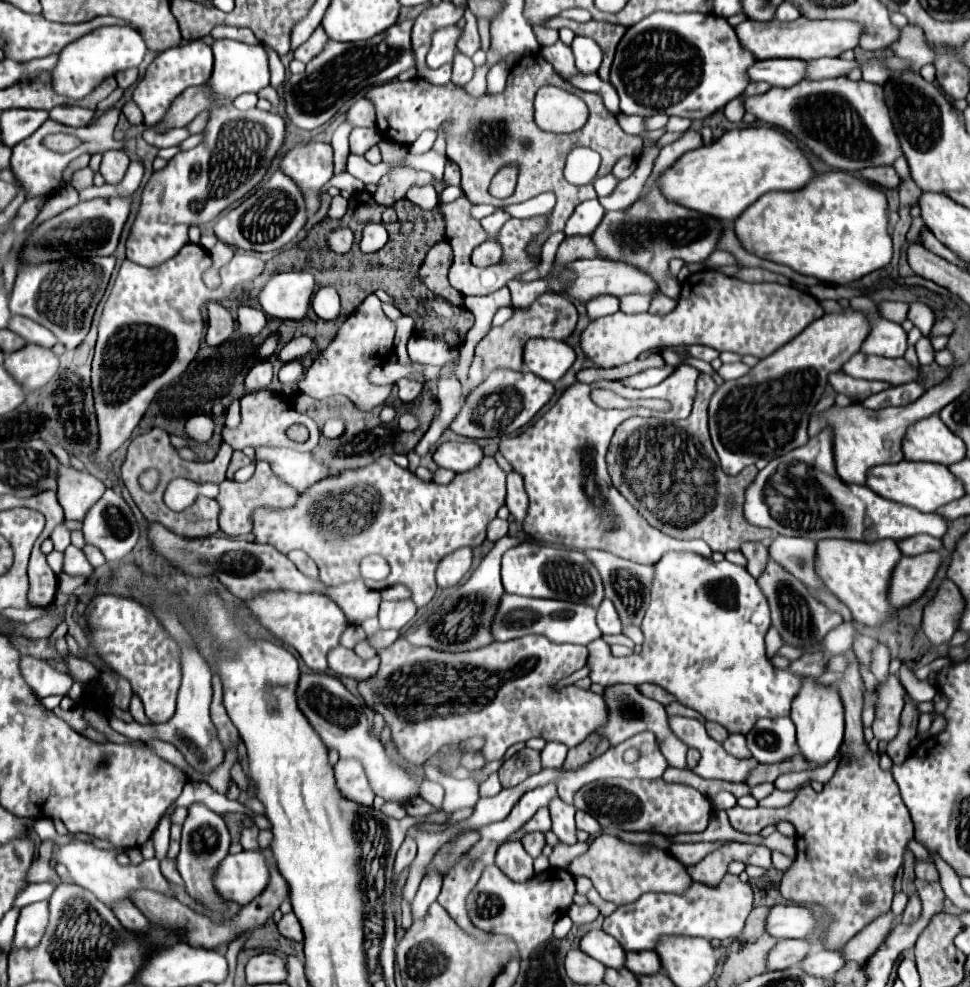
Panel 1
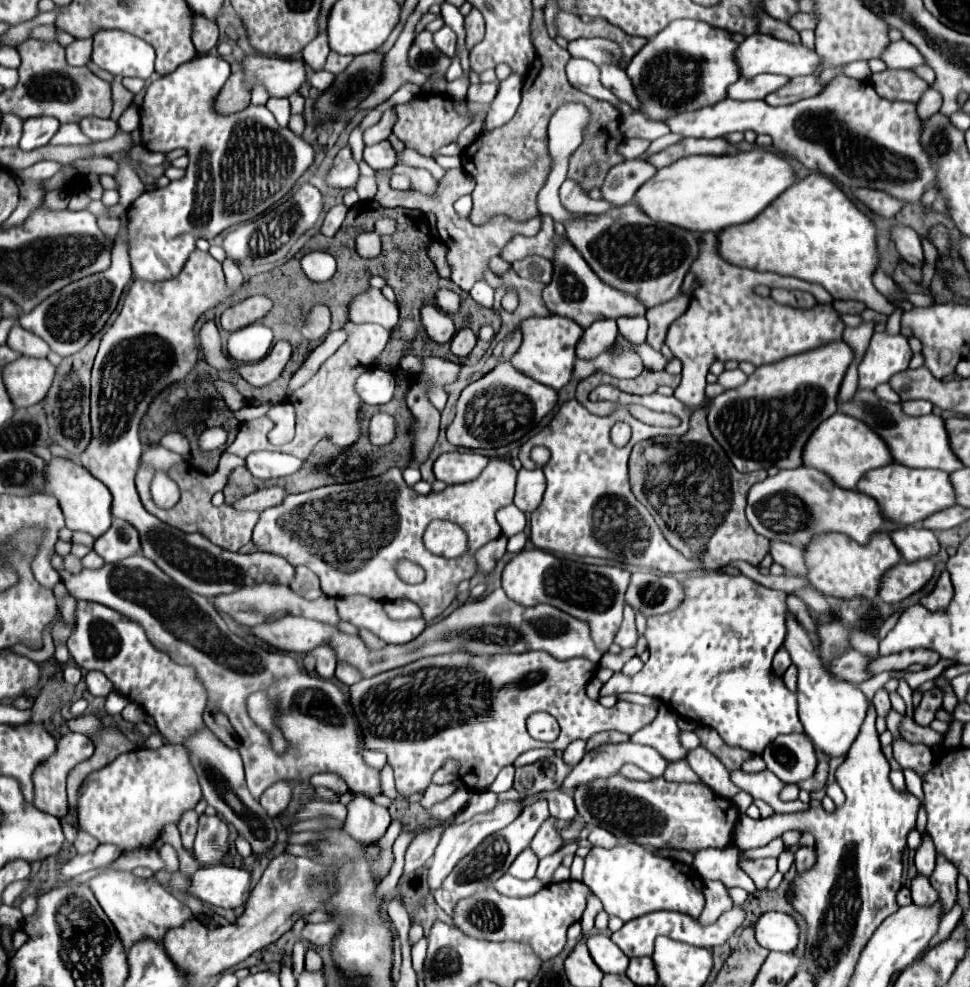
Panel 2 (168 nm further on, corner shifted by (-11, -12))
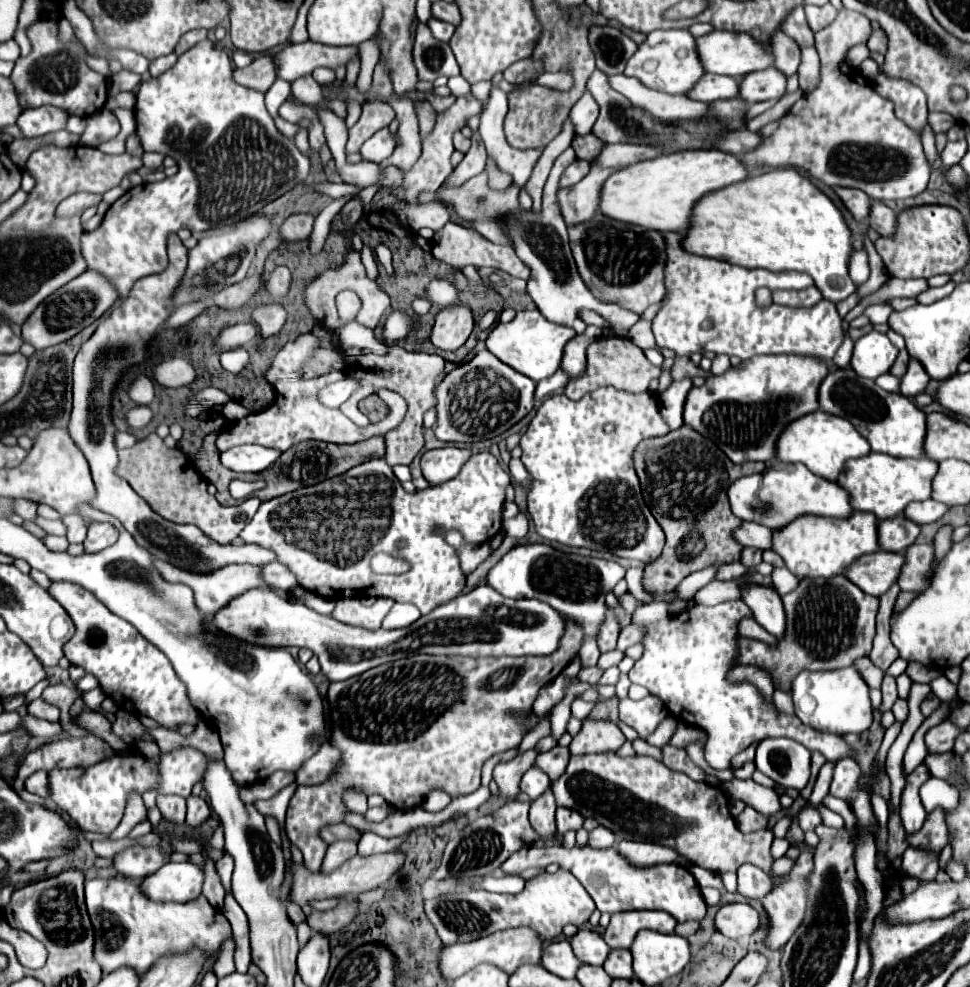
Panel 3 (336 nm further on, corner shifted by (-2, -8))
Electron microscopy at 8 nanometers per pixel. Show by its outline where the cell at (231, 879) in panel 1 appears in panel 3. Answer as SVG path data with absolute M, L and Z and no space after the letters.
M168 862L142 882L146 896L154 900L188 902L202 894L204 868L194 862Z

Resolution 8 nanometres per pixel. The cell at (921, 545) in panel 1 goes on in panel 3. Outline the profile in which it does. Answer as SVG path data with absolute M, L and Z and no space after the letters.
M906 516L882 520L878 524L878 542L886 552L906 552L920 536L920 526Z

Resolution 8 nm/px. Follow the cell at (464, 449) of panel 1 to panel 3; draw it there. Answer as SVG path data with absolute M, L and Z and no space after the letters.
M446 446L440 450L428 450L422 454L422 474L430 484L440 484L454 478L470 458L468 448Z

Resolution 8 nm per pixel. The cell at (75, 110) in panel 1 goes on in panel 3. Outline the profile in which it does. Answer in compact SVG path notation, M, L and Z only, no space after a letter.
M102 108L98 112L94 112L94 116L86 118L86 130L80 136L80 144L82 146L98 146L110 138L114 138L120 132L120 124L116 120L116 116Z

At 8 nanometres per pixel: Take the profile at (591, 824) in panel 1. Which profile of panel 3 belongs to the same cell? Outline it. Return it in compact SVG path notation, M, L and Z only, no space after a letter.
M602 826L594 828L594 830L590 832L590 838L588 838L588 844L590 844L592 848L610 848L614 842L616 842L614 834L612 834L608 828L602 828Z

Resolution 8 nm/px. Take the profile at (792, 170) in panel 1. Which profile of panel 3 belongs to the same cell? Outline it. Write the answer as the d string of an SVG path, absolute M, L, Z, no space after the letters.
M716 148L674 152L614 172L602 188L600 210L614 220L654 228L658 232L684 232L690 226L692 210L700 198L744 182L746 178L750 178L750 174L734 154L718 152Z

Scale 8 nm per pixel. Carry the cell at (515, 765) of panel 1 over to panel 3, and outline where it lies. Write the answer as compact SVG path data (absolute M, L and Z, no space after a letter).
M554 746L552 750L538 754L534 766L538 766L542 772L546 772L548 778L554 782L554 780L558 780L558 776L562 776L562 772L566 772L568 760L570 760L568 748Z

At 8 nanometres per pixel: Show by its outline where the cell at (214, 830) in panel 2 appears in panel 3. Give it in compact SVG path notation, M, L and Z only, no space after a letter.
M188 798L188 816L186 816L186 824L188 828L196 830L202 822L206 822L210 818L210 806L206 804L206 800L202 798Z

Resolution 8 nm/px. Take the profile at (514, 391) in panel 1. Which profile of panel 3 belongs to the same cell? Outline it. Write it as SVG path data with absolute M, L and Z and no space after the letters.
M482 350L470 362L460 364L456 370L446 374L442 382L438 382L436 438L444 442L468 444L496 438L510 430L534 408L534 390L534 380L506 366L488 350Z

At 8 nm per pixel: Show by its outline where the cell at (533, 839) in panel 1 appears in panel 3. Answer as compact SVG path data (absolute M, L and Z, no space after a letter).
M546 792L542 800L534 800L530 806L530 824L542 840L552 840L556 834L556 800L552 792Z

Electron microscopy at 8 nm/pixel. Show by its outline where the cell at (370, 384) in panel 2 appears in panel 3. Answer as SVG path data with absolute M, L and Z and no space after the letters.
M352 378L340 380L340 382L332 382L328 386L324 386L318 394L318 398L322 400L322 404L330 406L330 408L338 408L342 402L346 402L350 398L350 394L358 388L358 382Z

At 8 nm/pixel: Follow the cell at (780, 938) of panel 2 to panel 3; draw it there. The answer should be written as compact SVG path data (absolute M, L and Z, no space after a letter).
M726 904L716 914L716 930L732 940L748 938L760 928L760 914L750 904Z

